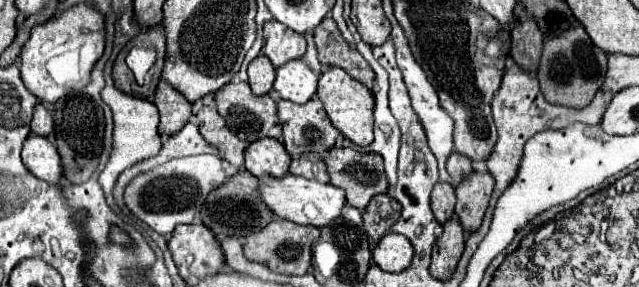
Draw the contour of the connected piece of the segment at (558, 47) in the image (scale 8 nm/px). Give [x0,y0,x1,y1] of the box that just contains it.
[537,25,607,109]

